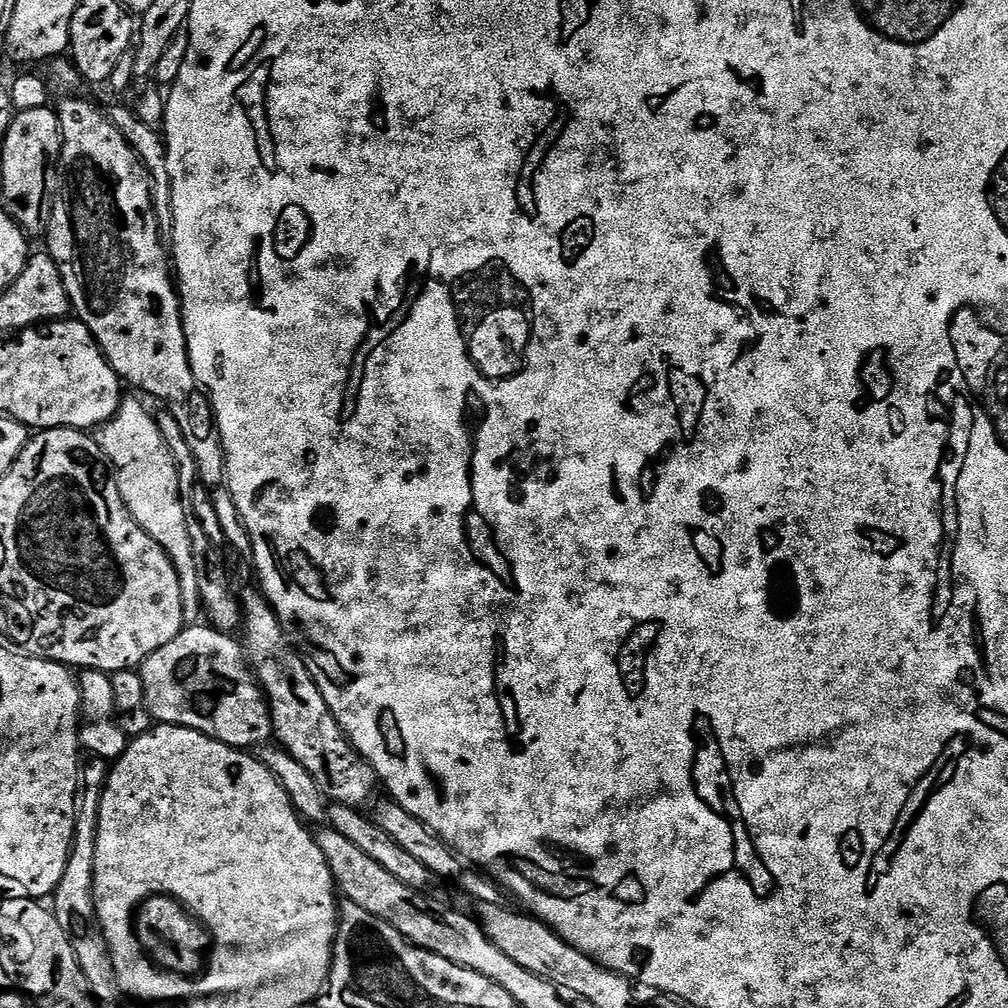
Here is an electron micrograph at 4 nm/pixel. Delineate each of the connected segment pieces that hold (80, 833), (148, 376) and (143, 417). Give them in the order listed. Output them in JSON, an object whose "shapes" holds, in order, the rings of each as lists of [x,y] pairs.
{"shapes":[[[[89,755],[83,761],[80,774],[80,791],[78,793],[78,811],[76,813],[76,833],[74,834],[74,842],[70,850],[70,858],[66,862],[66,874],[62,874],[62,882],[58,882],[54,893],[54,901],[56,900],[54,911],[56,915],[61,918],[77,916],[80,919],[70,924],[74,954],[86,974],[92,995],[100,1002],[112,1000],[116,995],[121,995],[122,992],[116,978],[114,961],[106,951],[105,945],[98,935],[97,925],[92,921],[94,916],[92,866],[94,863],[94,849],[96,847],[96,831],[98,830],[98,814],[100,813],[104,784],[108,780],[109,767],[109,761],[102,759],[101,756]]],[[[64,100],[60,104],[60,108],[58,107],[58,115],[60,118],[60,136],[64,139],[60,147],[60,163],[58,165],[60,188],[58,184],[54,192],[54,199],[50,204],[50,219],[46,224],[46,237],[48,236],[48,245],[46,245],[46,248],[54,258],[56,265],[60,267],[60,273],[68,291],[71,307],[74,309],[78,319],[92,331],[92,337],[100,345],[100,348],[104,352],[104,357],[108,359],[110,366],[116,371],[116,375],[120,377],[121,381],[125,385],[133,384],[134,387],[141,388],[145,392],[145,394],[143,393],[145,397],[153,396],[154,399],[161,400],[164,406],[170,409],[178,422],[178,426],[182,426],[182,434],[186,438],[186,446],[190,446],[190,454],[194,454],[194,460],[200,474],[199,483],[211,489],[214,510],[218,510],[218,520],[216,522],[218,528],[224,531],[225,538],[245,558],[251,557],[252,543],[250,542],[250,534],[246,530],[244,520],[238,514],[238,506],[234,506],[234,498],[227,486],[228,463],[226,462],[226,450],[222,446],[220,432],[216,429],[216,418],[212,410],[212,402],[207,391],[197,382],[196,376],[192,372],[192,364],[188,361],[188,343],[184,337],[184,318],[180,314],[180,297],[177,289],[174,287],[174,272],[170,267],[169,249],[166,247],[165,241],[164,244],[160,241],[162,229],[152,205],[152,181],[149,174],[144,168],[144,163],[140,161],[140,157],[136,155],[136,151],[128,145],[124,135],[108,119],[103,107],[101,109],[95,108],[88,100]]],[[[121,399],[114,418],[99,429],[98,443],[116,470],[122,498],[130,514],[138,526],[142,526],[142,530],[146,530],[146,534],[150,534],[150,538],[154,538],[154,542],[166,550],[182,586],[185,623],[194,624],[199,621],[198,618],[201,619],[203,605],[199,594],[198,553],[187,530],[187,516],[190,512],[180,491],[180,471],[170,454],[170,446],[156,425],[156,416],[148,413],[147,406],[143,404],[145,401],[140,400]]]]}

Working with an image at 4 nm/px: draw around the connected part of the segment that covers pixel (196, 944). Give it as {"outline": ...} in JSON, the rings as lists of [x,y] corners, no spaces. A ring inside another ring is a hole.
{"outline":[[[151,896],[140,905],[135,917],[140,943],[165,969],[181,974],[196,974],[205,967],[210,952],[210,933],[180,901],[173,896]]]}

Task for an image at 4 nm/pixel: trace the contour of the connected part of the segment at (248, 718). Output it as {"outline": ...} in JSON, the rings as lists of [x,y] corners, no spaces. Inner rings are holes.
{"outline":[[[186,626],[174,639],[166,642],[166,646],[154,650],[154,654],[150,654],[140,665],[138,671],[146,686],[153,719],[162,724],[181,724],[183,728],[193,728],[231,748],[252,750],[269,743],[274,736],[272,709],[246,655],[245,645],[241,641],[239,644],[235,635],[211,626],[200,627]]]}

